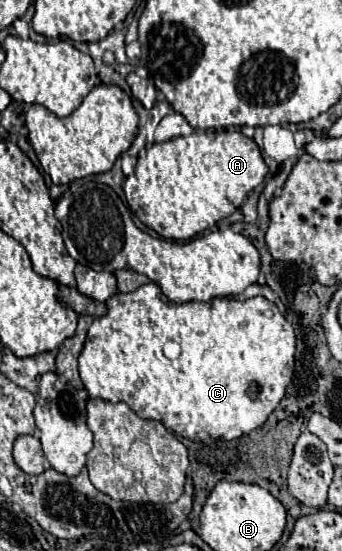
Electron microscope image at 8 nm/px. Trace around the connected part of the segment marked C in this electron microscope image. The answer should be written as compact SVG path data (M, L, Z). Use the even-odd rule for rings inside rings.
M150 282L134 292L112 296L106 306L108 314L92 322L78 358L80 378L90 398L126 402L140 418L158 420L170 432L202 444L234 440L256 430L284 398L294 374L296 336L292 324L264 296L244 302L214 298L210 302L174 304L162 298L160 288ZM252 386L258 388L256 394L250 390Z

